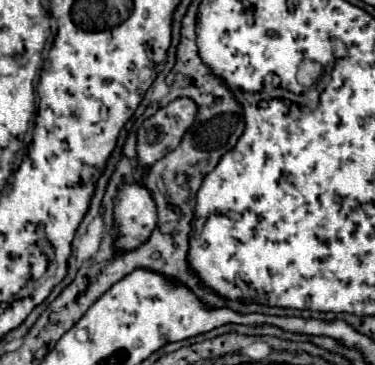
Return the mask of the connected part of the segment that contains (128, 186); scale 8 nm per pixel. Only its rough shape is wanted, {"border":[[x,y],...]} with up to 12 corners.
{"border":[[125,182],[115,218],[119,250],[133,250],[155,228],[151,192]]}

